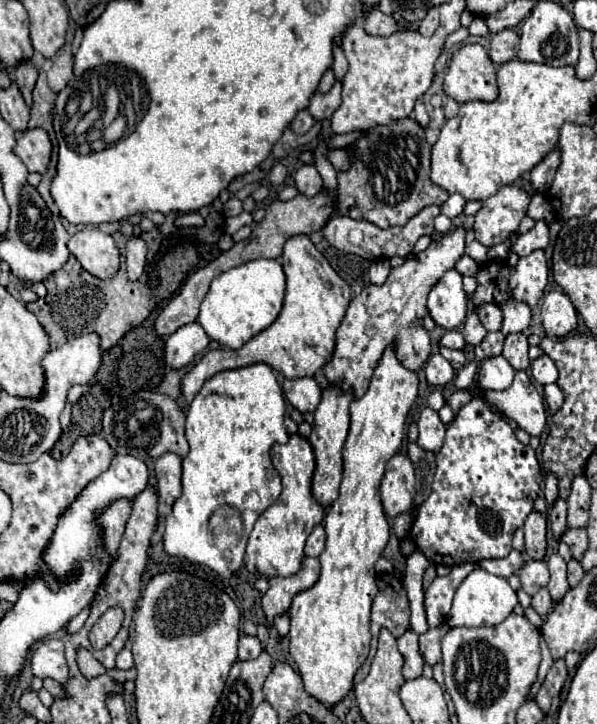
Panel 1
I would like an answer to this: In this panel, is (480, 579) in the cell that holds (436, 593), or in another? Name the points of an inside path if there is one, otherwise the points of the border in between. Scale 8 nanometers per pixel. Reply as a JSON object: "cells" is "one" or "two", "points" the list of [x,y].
{"cells":"two","points":[[446,622],[457,588],[473,570],[476,570],[477,566]]}

